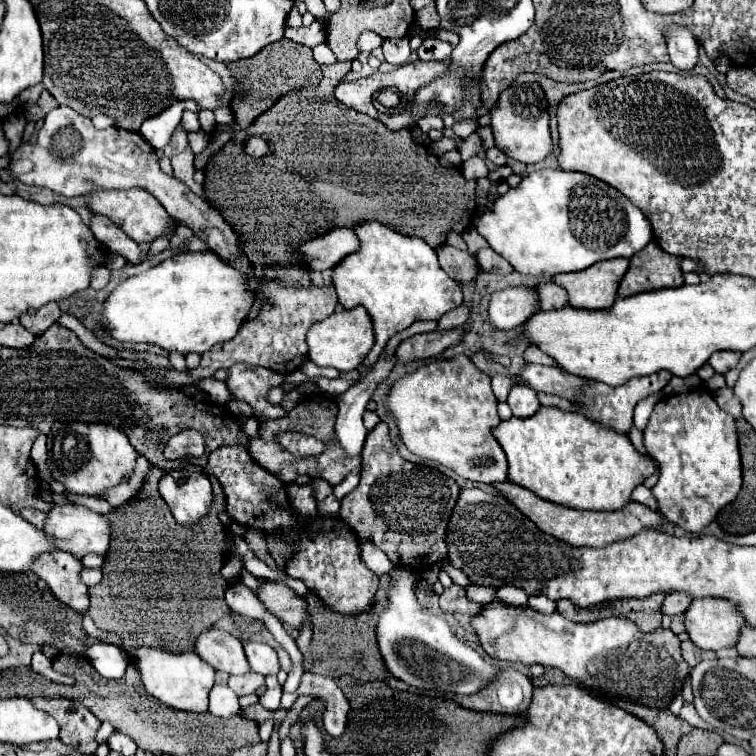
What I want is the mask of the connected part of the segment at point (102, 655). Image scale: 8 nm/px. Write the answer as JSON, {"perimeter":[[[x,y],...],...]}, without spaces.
{"perimeter":[[[105,642],[91,644],[85,656],[101,676],[115,678],[115,680],[125,674],[125,668],[129,664],[129,658],[121,648],[117,648],[115,644],[105,644]]]}

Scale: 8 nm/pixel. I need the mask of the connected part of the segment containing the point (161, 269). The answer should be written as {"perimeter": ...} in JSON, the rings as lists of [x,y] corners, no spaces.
{"perimeter":[[[179,252],[173,258],[167,258],[159,266],[141,272],[125,282],[121,282],[105,302],[103,324],[119,342],[151,342],[167,352],[177,350],[181,354],[197,352],[203,354],[211,350],[219,342],[231,340],[239,326],[245,322],[251,306],[255,302],[255,294],[247,288],[245,272],[225,264],[215,252]]]}

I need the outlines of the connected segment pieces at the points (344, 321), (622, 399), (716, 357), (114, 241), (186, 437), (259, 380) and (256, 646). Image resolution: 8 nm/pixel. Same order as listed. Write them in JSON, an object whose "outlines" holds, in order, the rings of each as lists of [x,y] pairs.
{"outlines":[[[[363,306],[335,312],[327,320],[311,326],[311,330],[307,332],[307,344],[309,344],[309,360],[315,362],[317,366],[333,366],[339,372],[351,372],[365,360],[365,356],[375,344],[371,316]]],[[[661,370],[661,372],[655,372],[651,376],[639,376],[639,378],[631,378],[627,384],[623,386],[607,386],[607,384],[601,384],[601,382],[591,382],[587,380],[587,398],[583,398],[583,402],[575,404],[577,406],[577,412],[585,414],[589,420],[593,422],[599,422],[603,426],[611,426],[615,428],[617,432],[623,432],[627,434],[629,428],[633,426],[633,408],[637,406],[639,400],[645,400],[647,396],[651,396],[651,392],[659,392],[665,388],[665,384],[671,380],[671,372],[667,370]]],[[[725,350],[725,352],[715,352],[711,358],[709,358],[709,364],[713,366],[715,372],[719,374],[725,374],[727,370],[735,368],[737,362],[741,358],[741,352],[731,352],[731,350]]],[[[93,214],[89,228],[91,228],[91,232],[95,234],[95,238],[107,246],[109,252],[121,254],[129,264],[139,264],[139,262],[143,262],[145,256],[141,254],[139,244],[133,242],[119,226],[115,226],[115,224],[113,224],[111,220],[107,220],[105,216]]],[[[183,430],[169,440],[169,444],[165,448],[165,458],[167,460],[185,460],[191,456],[201,456],[203,450],[205,450],[203,436],[193,430]]],[[[233,364],[227,378],[227,386],[233,398],[251,404],[255,412],[265,414],[263,418],[259,418],[259,422],[287,416],[287,410],[283,406],[267,402],[269,390],[279,386],[281,382],[283,382],[283,376],[279,372],[273,372],[267,368],[255,368],[247,364]]],[[[245,642],[243,644],[247,660],[253,668],[253,672],[269,676],[269,674],[277,674],[279,672],[279,660],[277,660],[277,652],[263,644],[263,642]]]]}

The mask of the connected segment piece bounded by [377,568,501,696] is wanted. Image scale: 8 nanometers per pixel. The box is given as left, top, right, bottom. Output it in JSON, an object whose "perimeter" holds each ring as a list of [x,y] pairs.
{"perimeter":[[[397,568],[391,574],[391,590],[389,590],[389,606],[379,616],[377,624],[377,640],[379,650],[385,660],[387,670],[415,688],[427,690],[443,690],[451,694],[471,696],[479,692],[483,686],[491,684],[491,678],[497,676],[499,664],[493,660],[485,660],[471,646],[463,644],[449,630],[447,622],[439,616],[433,616],[427,608],[419,606],[413,594],[413,586],[417,576],[409,570]]]}

